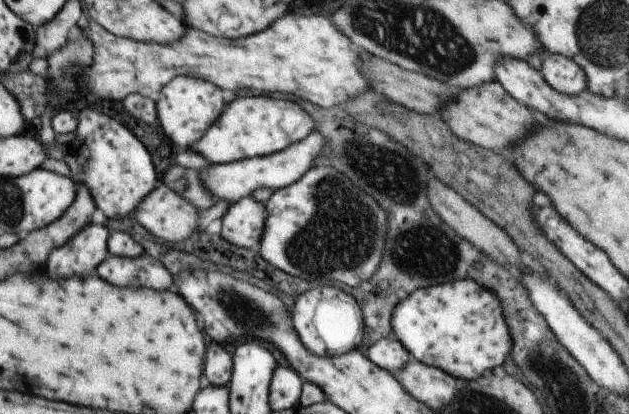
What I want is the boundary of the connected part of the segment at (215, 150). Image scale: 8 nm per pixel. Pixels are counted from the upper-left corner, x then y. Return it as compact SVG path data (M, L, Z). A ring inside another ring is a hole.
M232 96L226 104L217 122L206 130L198 142L187 148L199 152L211 165L272 155L307 138L314 130L309 113L292 101L267 96L247 96L235 100Z

